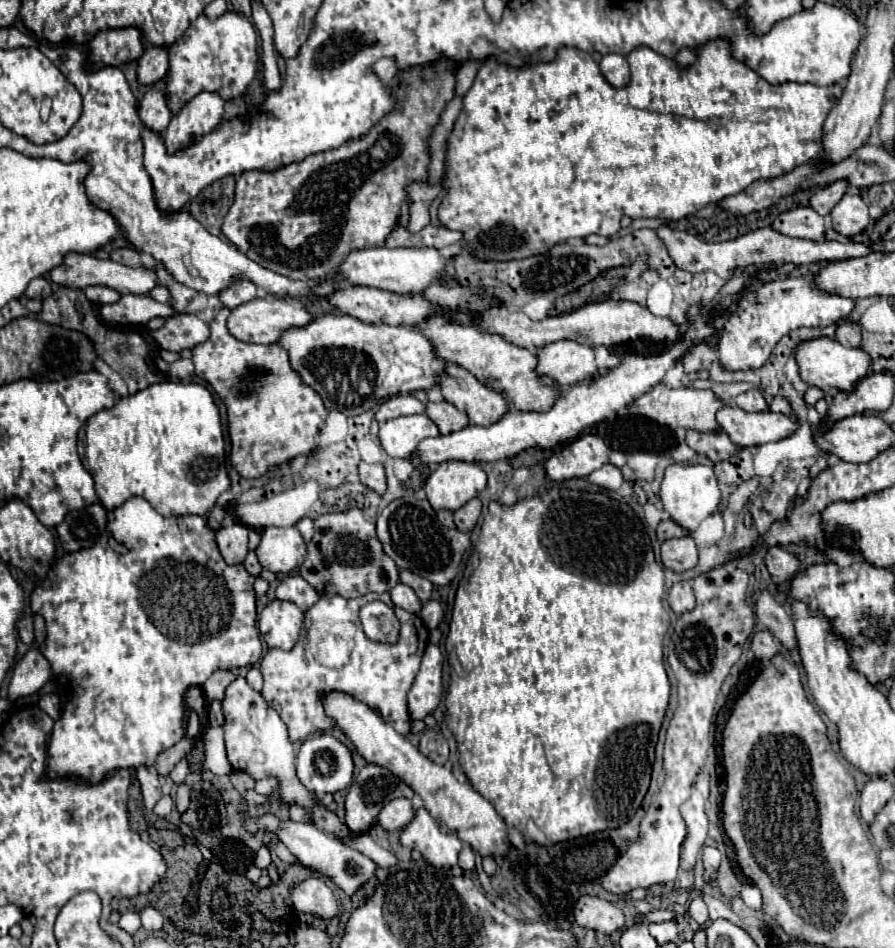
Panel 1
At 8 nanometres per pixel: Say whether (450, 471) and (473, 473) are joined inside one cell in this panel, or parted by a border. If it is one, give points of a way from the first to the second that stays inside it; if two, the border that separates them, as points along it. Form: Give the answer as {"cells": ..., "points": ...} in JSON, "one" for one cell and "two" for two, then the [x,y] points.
{"cells":"one","points":[[462,471]]}

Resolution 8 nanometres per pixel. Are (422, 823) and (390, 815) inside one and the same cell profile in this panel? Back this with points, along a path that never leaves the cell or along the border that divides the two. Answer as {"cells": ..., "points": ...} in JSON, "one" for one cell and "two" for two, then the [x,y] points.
{"cells":"two","points":[[402,830],[414,818],[416,805]]}

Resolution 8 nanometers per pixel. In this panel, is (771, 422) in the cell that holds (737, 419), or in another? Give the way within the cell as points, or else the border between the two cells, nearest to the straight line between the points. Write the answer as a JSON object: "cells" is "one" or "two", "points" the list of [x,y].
{"cells":"one","points":[[754,418]]}

